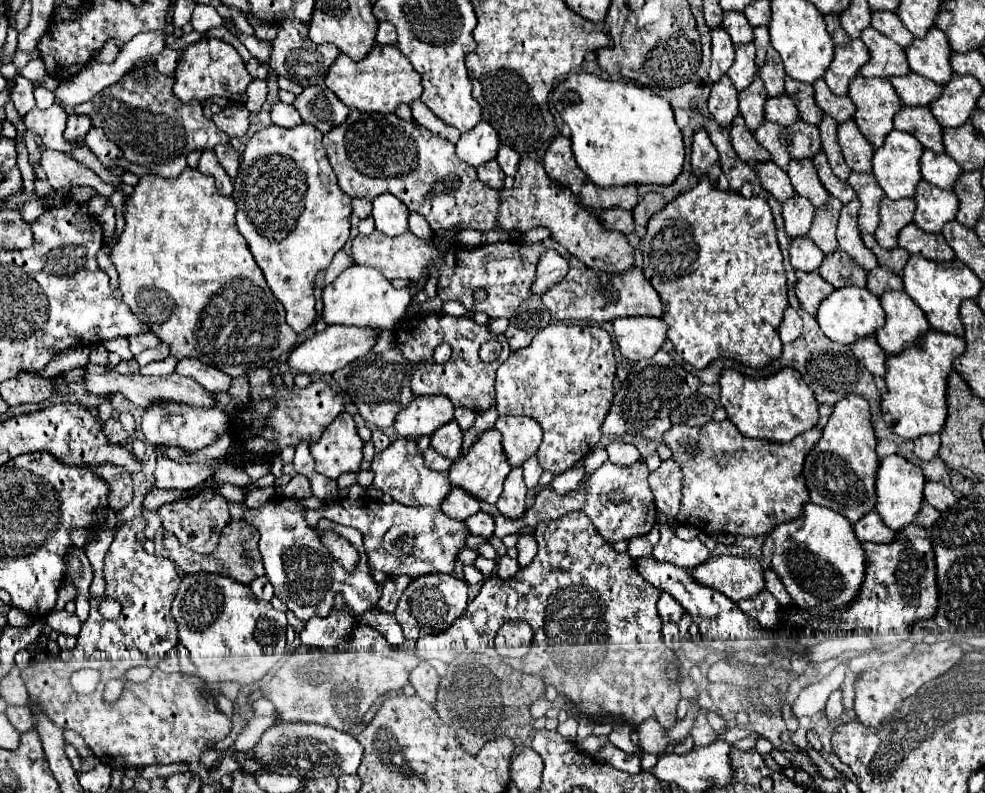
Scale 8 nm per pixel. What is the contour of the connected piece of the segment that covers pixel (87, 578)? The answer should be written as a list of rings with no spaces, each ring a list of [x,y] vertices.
[[[75,547],[67,557],[67,579],[79,589],[79,597],[77,597],[77,605],[79,605],[79,615],[85,615],[85,621],[89,617],[89,585],[93,581],[93,567],[89,565],[89,559],[85,555],[85,549]]]

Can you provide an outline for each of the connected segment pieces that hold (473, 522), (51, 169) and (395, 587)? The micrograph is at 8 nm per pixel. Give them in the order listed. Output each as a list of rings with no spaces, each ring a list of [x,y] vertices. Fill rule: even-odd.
[[[483,511],[465,519],[465,525],[467,525],[471,535],[481,535],[481,537],[487,537],[487,539],[493,535],[493,529],[495,529],[493,517],[489,513],[483,513]]]
[[[47,149],[43,153],[41,165],[55,191],[65,191],[75,185],[91,185],[93,189],[97,189],[97,193],[107,195],[107,197],[111,197],[111,193],[115,191],[113,185],[103,183],[89,167],[81,165],[79,161],[75,161],[73,157],[65,155],[65,153]]]
[[[399,575],[399,577],[389,577],[383,585],[383,591],[381,591],[381,599],[377,603],[377,609],[379,611],[387,611],[387,613],[393,613],[403,591],[407,589],[407,585],[413,581],[413,577],[409,575]]]

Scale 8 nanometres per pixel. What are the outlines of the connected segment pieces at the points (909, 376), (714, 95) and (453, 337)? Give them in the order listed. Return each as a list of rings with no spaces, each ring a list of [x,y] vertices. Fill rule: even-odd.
[[[929,329],[919,343],[887,357],[887,391],[881,395],[881,413],[885,425],[895,435],[903,439],[917,439],[921,435],[933,435],[943,429],[947,419],[947,375],[953,369],[953,359],[963,351],[963,337]]]
[[[723,75],[711,89],[709,111],[719,125],[729,127],[733,117],[739,113],[737,105],[739,105],[737,103],[737,89],[733,87],[731,79],[727,75]]]
[[[445,313],[417,315],[413,319],[403,321],[397,329],[397,347],[403,351],[403,357],[413,365],[413,395],[445,395],[455,407],[461,405],[473,409],[475,413],[495,405],[495,373],[511,353],[505,335],[493,335],[487,325],[479,325],[471,317],[451,317]],[[489,339],[501,341],[503,351],[495,361],[485,363],[479,357],[479,347]],[[439,343],[449,343],[453,349],[453,355],[445,365],[433,361],[433,349]]]

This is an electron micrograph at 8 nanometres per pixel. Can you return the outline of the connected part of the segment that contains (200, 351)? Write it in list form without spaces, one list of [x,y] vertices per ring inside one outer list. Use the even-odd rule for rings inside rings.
[[[187,167],[177,179],[145,175],[125,203],[125,231],[111,251],[123,301],[149,325],[151,333],[171,345],[171,355],[199,359],[229,377],[239,377],[273,359],[283,359],[297,345],[297,333],[285,323],[283,305],[267,287],[235,225],[235,211],[233,197],[219,197],[213,179],[197,169]]]

